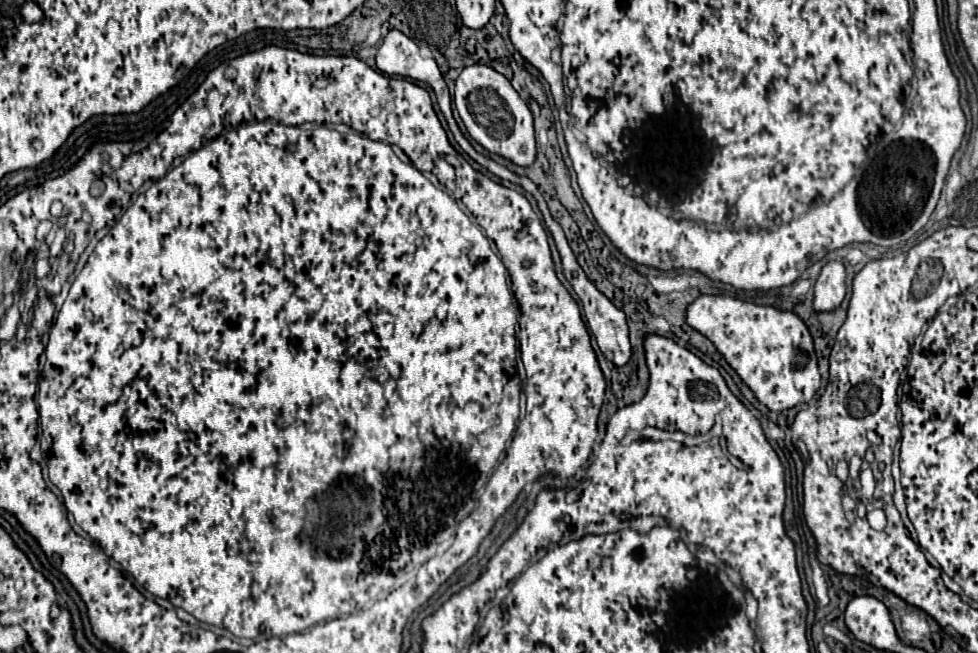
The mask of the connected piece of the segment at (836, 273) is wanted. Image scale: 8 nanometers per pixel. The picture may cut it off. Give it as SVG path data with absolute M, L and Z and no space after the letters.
M828 262L814 286L814 308L822 312L830 312L838 308L846 296L846 286L844 286L846 270L842 262Z

